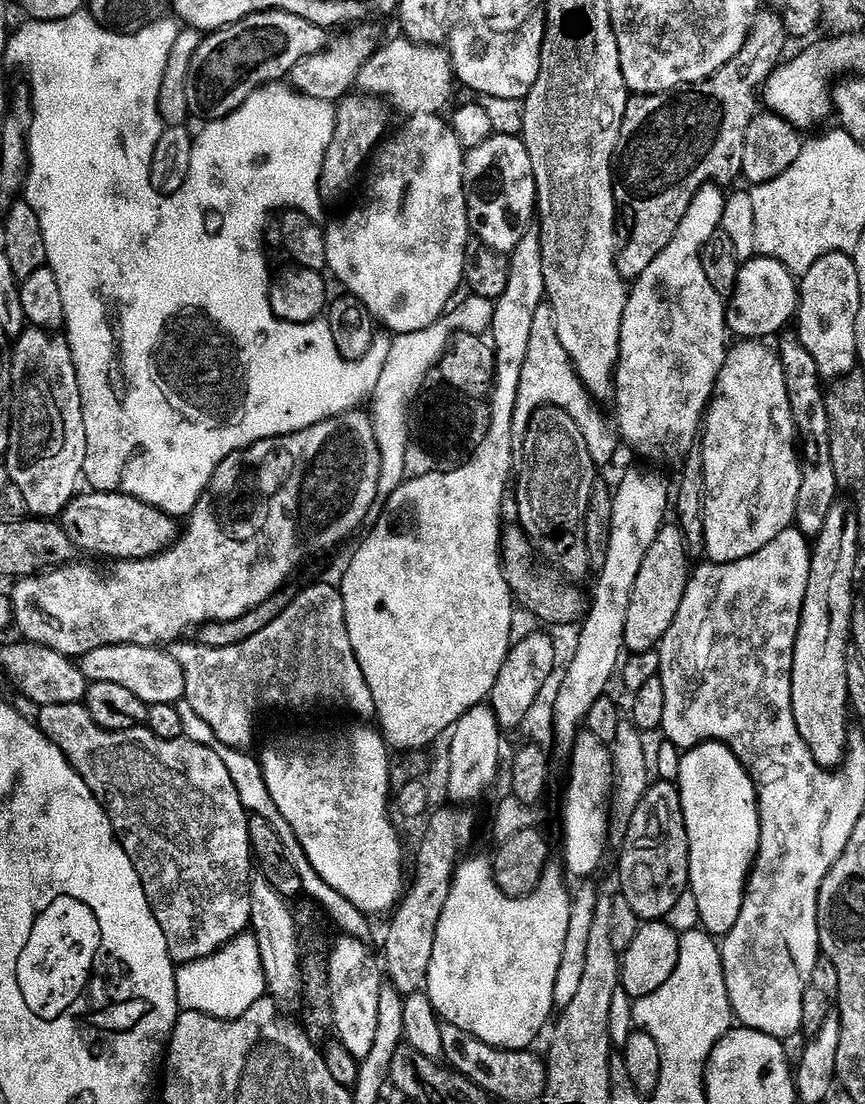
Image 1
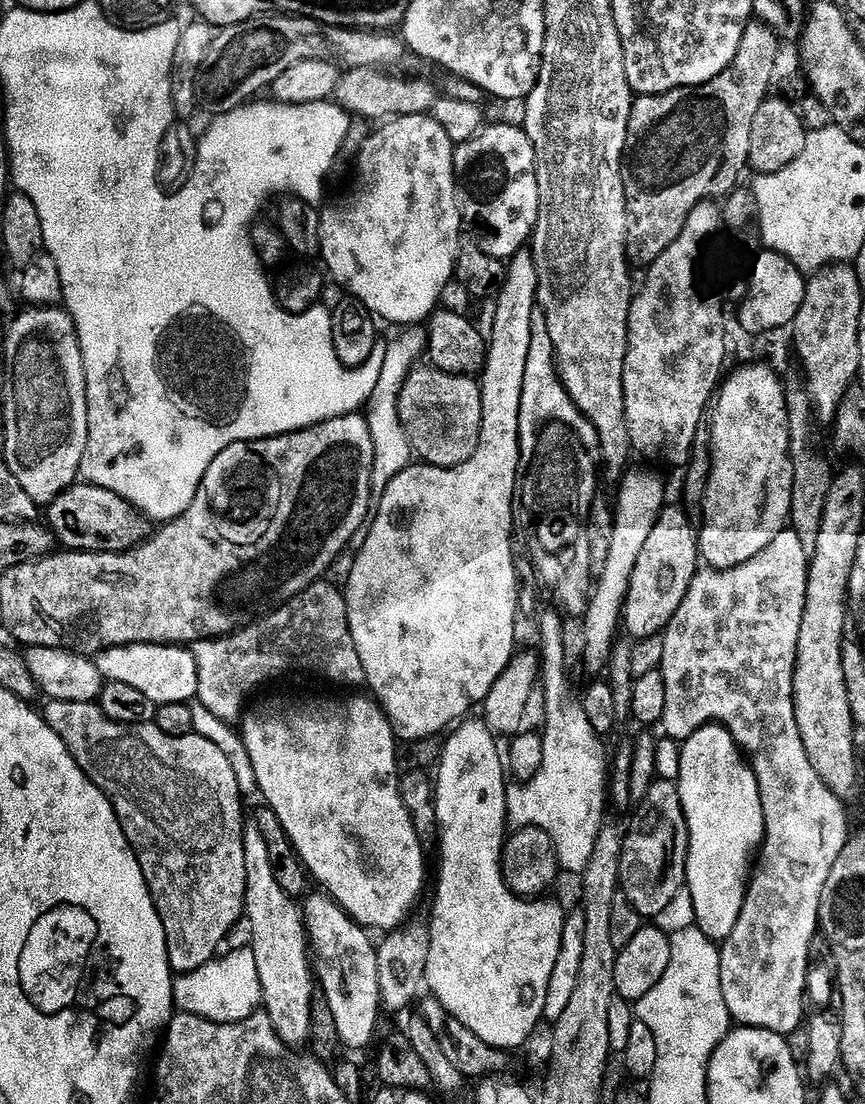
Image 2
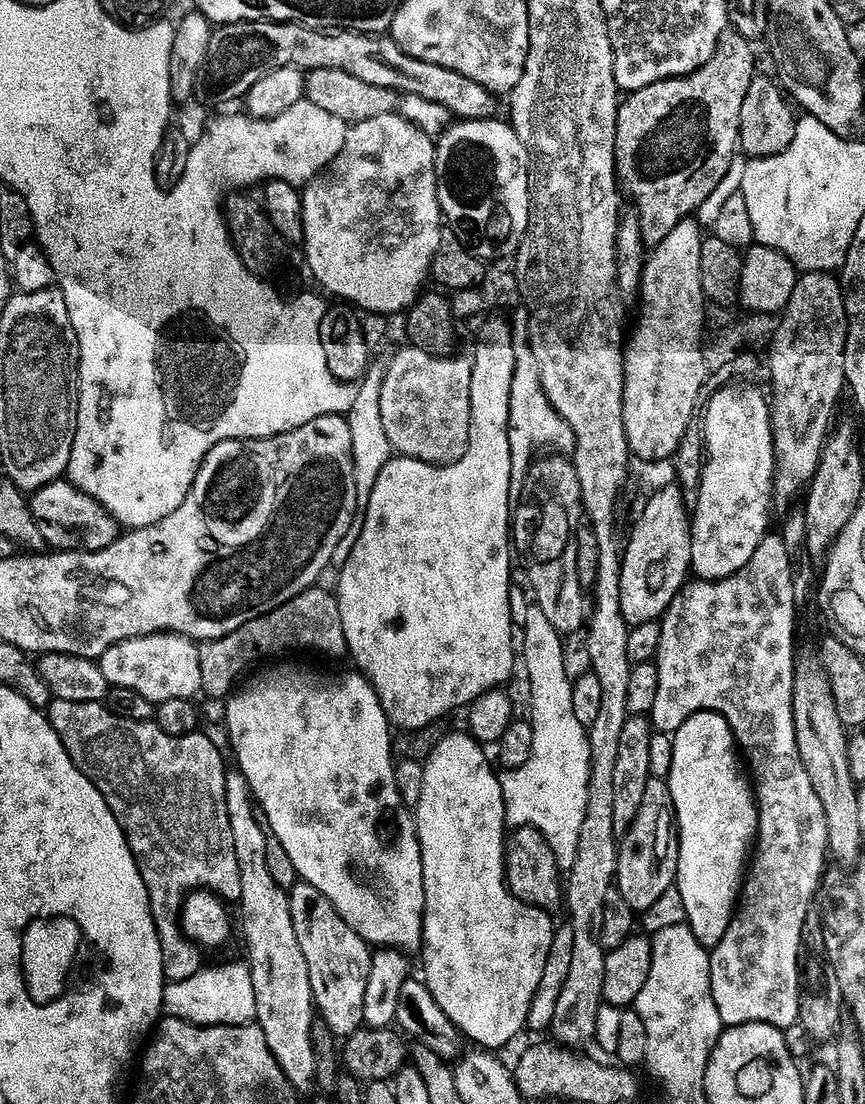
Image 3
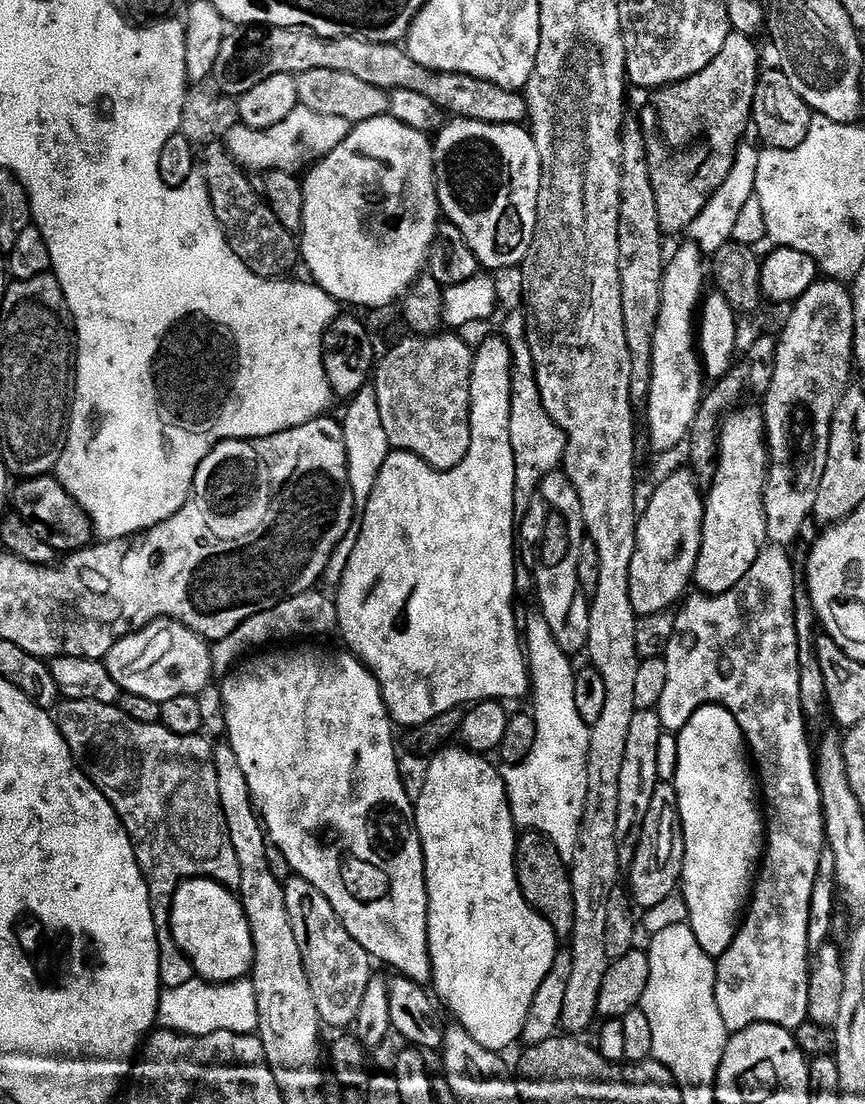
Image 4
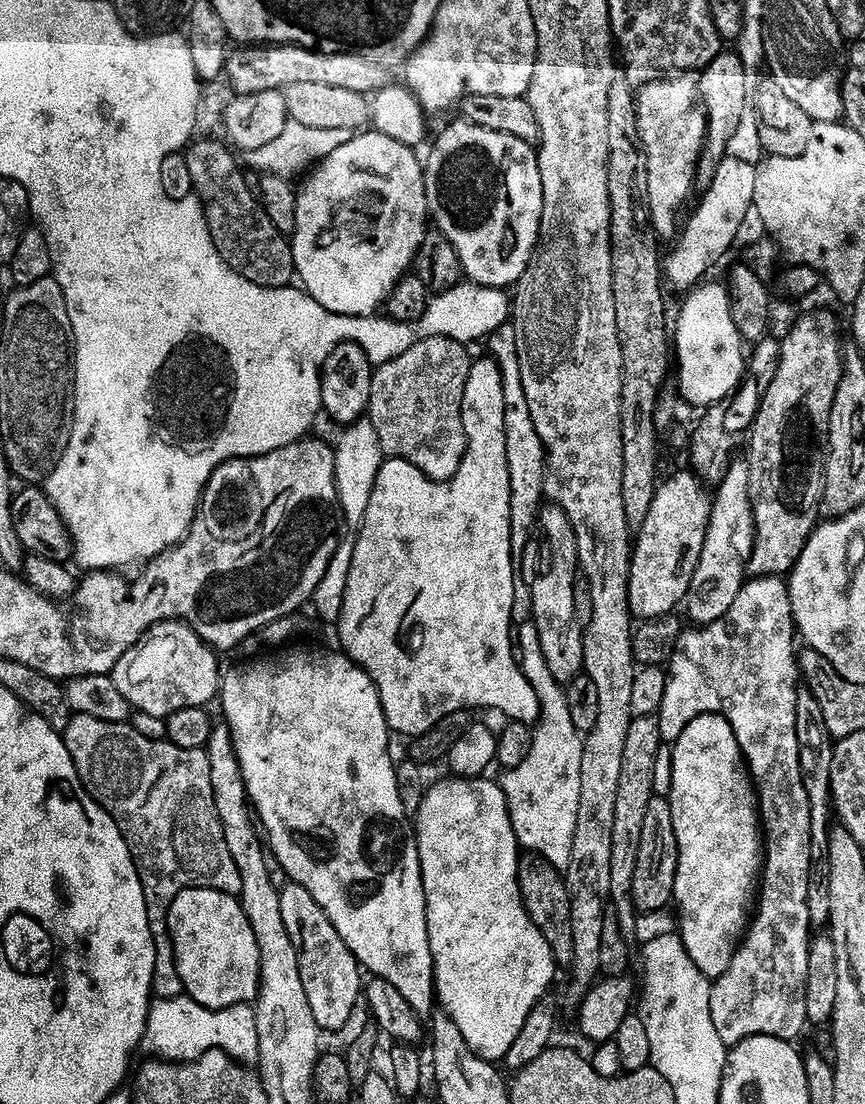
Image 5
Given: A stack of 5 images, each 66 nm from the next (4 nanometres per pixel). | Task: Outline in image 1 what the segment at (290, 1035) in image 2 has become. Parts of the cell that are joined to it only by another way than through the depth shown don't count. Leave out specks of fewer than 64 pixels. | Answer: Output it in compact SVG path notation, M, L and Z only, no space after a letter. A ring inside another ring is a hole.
M257 875L252 881L252 922L250 928L262 954L264 977L268 983L271 999L281 1005L283 1005L282 1003L292 1004L295 1000L297 1003L302 996L300 983L302 937L296 927L296 917L289 901L281 898L274 890L274 886L270 886L270 882L266 882L266 878L261 875Z

